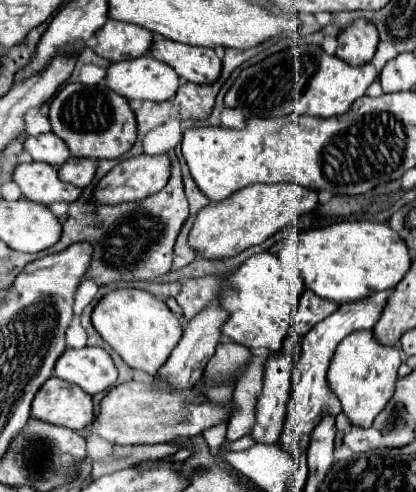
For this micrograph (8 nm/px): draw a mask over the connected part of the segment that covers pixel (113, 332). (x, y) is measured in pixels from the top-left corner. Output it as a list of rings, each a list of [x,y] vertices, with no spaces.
[[[118,288],[108,292],[92,312],[92,326],[128,366],[144,370],[150,376],[158,374],[158,368],[168,360],[182,338],[182,324],[166,302],[140,288]]]

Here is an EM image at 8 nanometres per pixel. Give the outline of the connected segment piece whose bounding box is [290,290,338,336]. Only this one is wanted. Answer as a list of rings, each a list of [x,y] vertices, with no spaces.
[[[304,290],[302,296],[300,296],[300,300],[298,300],[298,306],[296,306],[294,314],[292,314],[292,326],[290,326],[290,330],[296,332],[298,336],[304,336],[314,324],[318,324],[320,320],[324,320],[336,308],[338,308],[336,302],[324,300],[324,298],[316,296],[314,292]]]

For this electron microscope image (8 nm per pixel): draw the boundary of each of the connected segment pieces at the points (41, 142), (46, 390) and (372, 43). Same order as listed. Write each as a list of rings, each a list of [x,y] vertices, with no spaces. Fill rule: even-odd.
[[[52,132],[28,136],[24,142],[24,150],[32,156],[32,160],[40,160],[52,166],[60,166],[70,158],[70,152],[64,140],[60,140]]]
[[[52,376],[36,392],[32,416],[48,424],[82,430],[94,418],[92,396],[80,390],[76,384]]]
[[[356,18],[338,34],[336,56],[352,64],[366,64],[372,60],[376,46],[378,46],[376,26],[366,18]]]

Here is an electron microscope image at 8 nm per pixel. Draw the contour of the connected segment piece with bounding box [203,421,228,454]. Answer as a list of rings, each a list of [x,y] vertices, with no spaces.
[[[226,421],[203,432],[203,436],[208,442],[212,454],[216,454],[220,445],[224,443],[226,439],[227,424],[228,422]]]

